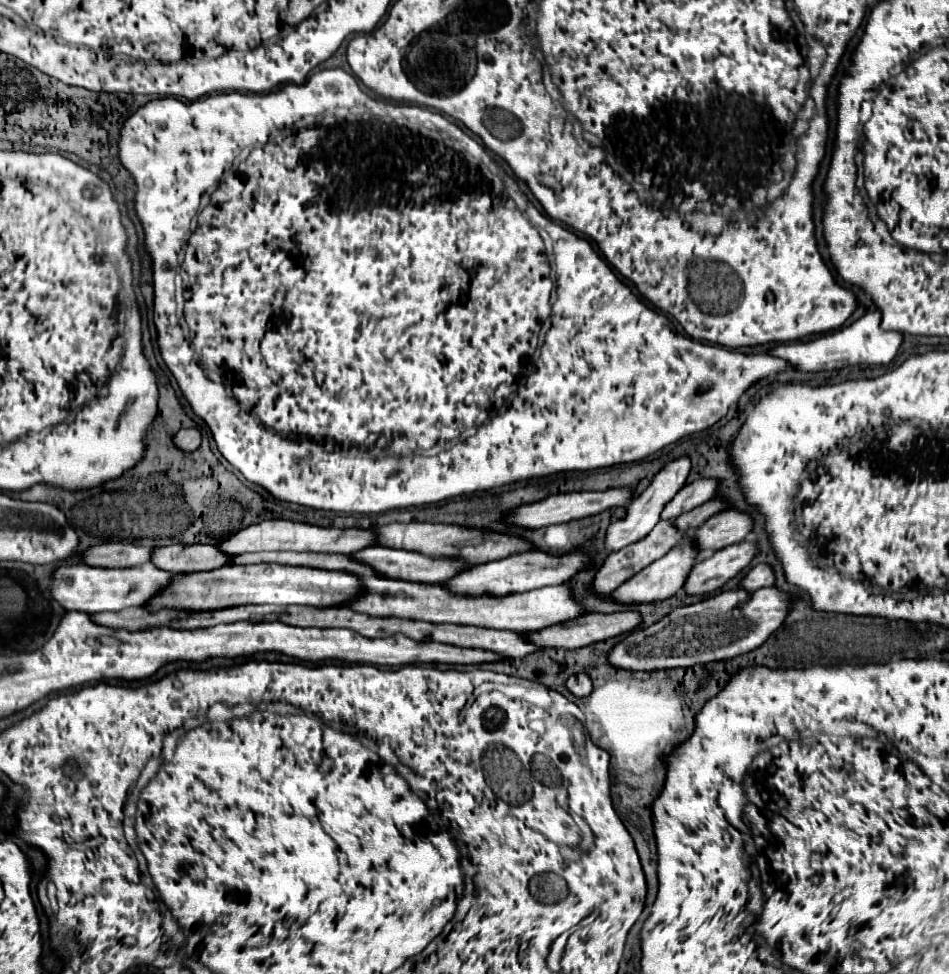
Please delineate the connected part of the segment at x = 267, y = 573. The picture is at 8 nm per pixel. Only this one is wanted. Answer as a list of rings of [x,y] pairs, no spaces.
[[[233,565],[201,573],[179,573],[155,597],[147,601],[149,611],[183,609],[183,611],[217,611],[237,605],[311,605],[331,607],[359,595],[359,577],[341,571],[323,571],[309,567],[285,565]]]

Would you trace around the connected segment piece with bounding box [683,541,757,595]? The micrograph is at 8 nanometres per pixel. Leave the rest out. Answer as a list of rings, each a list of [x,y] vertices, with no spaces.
[[[743,541],[739,545],[729,545],[725,549],[719,549],[711,557],[697,561],[685,579],[683,585],[685,593],[687,595],[715,593],[729,579],[733,579],[743,567],[747,567],[755,553],[757,545],[753,541]]]

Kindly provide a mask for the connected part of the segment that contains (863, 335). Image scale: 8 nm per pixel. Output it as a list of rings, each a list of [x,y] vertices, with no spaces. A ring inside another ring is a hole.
[[[869,311],[861,319],[853,321],[847,327],[841,327],[833,333],[821,335],[821,337],[817,337],[813,341],[805,341],[805,343],[775,345],[767,353],[791,363],[791,367],[795,367],[795,371],[831,371],[831,369],[841,369],[847,365],[863,365],[863,363],[865,365],[887,365],[895,359],[903,339],[899,333],[883,331],[879,327],[879,317],[881,317],[879,311]]]

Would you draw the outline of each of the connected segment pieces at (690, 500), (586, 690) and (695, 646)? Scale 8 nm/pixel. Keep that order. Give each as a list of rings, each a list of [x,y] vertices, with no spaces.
[[[701,479],[701,481],[693,481],[685,487],[681,487],[677,491],[677,495],[663,507],[661,511],[661,519],[677,519],[681,513],[687,513],[695,507],[699,507],[701,503],[709,501],[715,497],[717,491],[717,481],[715,479]]]
[[[585,673],[571,675],[567,679],[567,689],[577,697],[587,697],[591,693],[591,679]]]
[[[765,587],[747,595],[745,591],[725,591],[693,605],[673,609],[649,627],[633,629],[607,655],[609,665],[625,671],[657,671],[691,667],[697,663],[731,659],[753,651],[775,633],[787,617],[789,597],[775,587]]]

